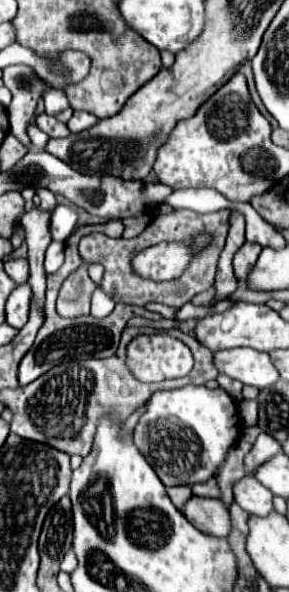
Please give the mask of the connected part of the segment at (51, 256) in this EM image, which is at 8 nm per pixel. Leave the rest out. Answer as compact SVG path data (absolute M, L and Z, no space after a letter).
M51 242L51 246L47 248L45 254L45 270L47 274L53 274L61 268L63 264L63 244L61 242Z

